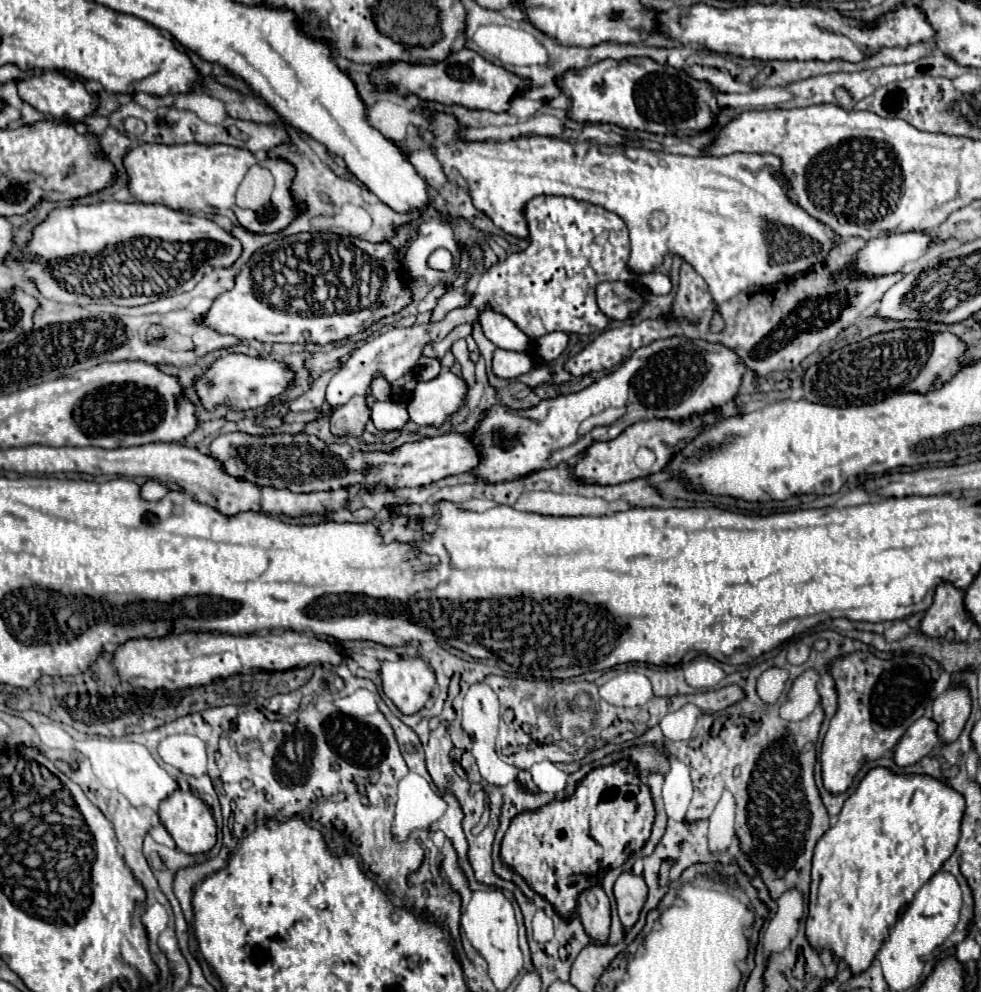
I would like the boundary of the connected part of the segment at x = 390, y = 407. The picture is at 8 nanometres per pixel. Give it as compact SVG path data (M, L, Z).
M384 401L384 403L374 403L372 407L372 421L376 425L378 431L398 431L406 425L408 421L408 413L404 407L398 407L392 401Z

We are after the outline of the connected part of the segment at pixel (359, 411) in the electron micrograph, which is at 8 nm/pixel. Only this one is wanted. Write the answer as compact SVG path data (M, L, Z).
M356 395L334 411L330 419L330 431L336 437L362 437L368 421L370 407L366 405L366 395Z

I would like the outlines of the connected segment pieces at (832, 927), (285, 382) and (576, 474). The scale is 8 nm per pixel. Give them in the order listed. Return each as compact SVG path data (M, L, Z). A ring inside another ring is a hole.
M882 767L872 769L860 781L854 795L844 801L836 825L816 843L806 921L810 945L818 951L832 951L836 959L848 965L852 975L866 971L888 939L890 927L900 919L900 911L914 901L922 885L934 877L954 853L960 837L962 813L964 797L954 789L948 789L942 781L932 781L932 777L926 775L892 775Z
M226 353L196 379L194 389L206 411L214 411L220 405L228 405L232 411L256 411L268 407L288 387L294 387L294 371L278 359L250 357L244 353Z
M706 415L704 419L692 417L692 419L686 419L680 423L674 423L674 421L638 421L636 425L630 425L628 429L624 429L612 441L594 441L588 449L582 451L582 457L570 467L570 473L578 483L584 483L584 485L618 485L618 483L624 483L630 479L646 477L650 473L660 471L668 463L668 457L672 457L672 453L676 453L676 449L680 449L680 445L684 445L684 441L688 441L688 437L696 437L694 427L700 425L702 421L712 423L714 417L712 415ZM642 445L656 455L656 461L654 461L650 471L644 471L634 463L636 451Z

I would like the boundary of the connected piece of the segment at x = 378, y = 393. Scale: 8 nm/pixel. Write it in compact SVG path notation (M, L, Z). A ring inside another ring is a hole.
M376 375L372 379L372 385L370 385L370 393L374 395L374 399L390 399L390 383L386 381L384 375Z

